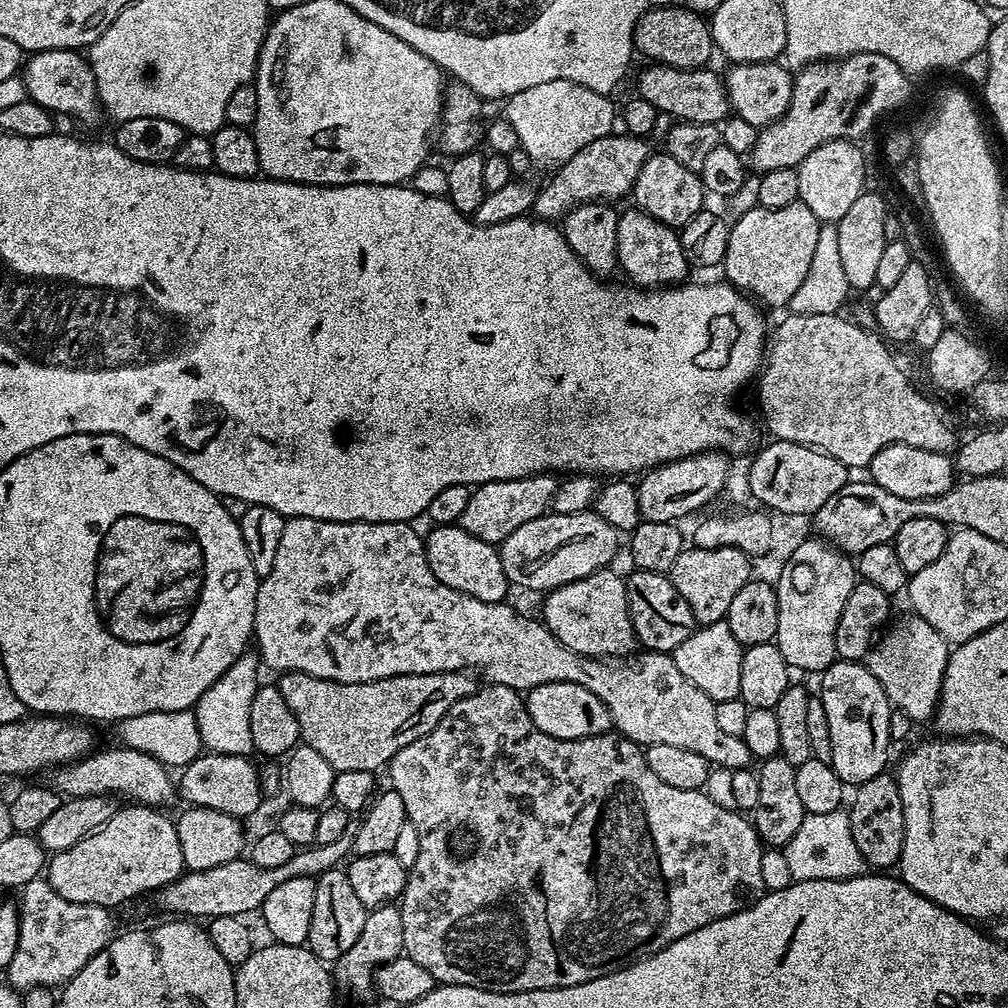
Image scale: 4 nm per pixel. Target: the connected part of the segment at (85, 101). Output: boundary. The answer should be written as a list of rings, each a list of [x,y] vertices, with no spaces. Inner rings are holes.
[[[70,48],[33,52],[22,65],[22,79],[27,99],[38,102],[53,114],[76,116],[76,120],[92,128],[102,117],[98,90],[94,82],[92,67],[79,51]]]

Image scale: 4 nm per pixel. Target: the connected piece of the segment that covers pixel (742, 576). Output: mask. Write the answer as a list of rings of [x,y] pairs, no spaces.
[[[688,546],[682,554],[678,554],[670,579],[674,590],[686,598],[686,606],[690,606],[697,625],[703,626],[727,617],[734,594],[738,594],[738,590],[742,590],[742,586],[753,579],[752,564],[750,557],[742,550],[734,550],[734,546],[710,550]]]

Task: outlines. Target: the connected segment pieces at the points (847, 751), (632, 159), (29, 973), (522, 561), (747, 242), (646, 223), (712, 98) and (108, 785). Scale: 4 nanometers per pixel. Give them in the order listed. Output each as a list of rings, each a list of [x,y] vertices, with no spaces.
[[[837,658],[819,677],[818,697],[826,710],[833,743],[832,769],[845,786],[859,786],[881,775],[888,764],[893,706],[867,663]]]
[[[611,134],[583,146],[573,157],[561,163],[556,173],[548,180],[548,185],[536,193],[534,212],[539,219],[549,222],[559,221],[579,204],[593,202],[616,202],[619,196],[627,197],[638,178],[638,170],[650,155],[647,139],[627,134]]]
[[[47,879],[28,883],[19,896],[18,947],[6,970],[9,983],[18,990],[32,986],[52,988],[69,982],[90,958],[103,952],[115,935],[113,913],[109,909],[97,904],[67,902]]]
[[[595,510],[579,512],[578,514],[558,514],[549,511],[543,516],[534,518],[530,522],[518,526],[510,538],[499,544],[502,570],[506,570],[509,585],[520,588],[529,588],[532,592],[547,594],[558,586],[566,586],[578,578],[586,578],[590,573],[597,572],[599,568],[609,567],[616,556],[616,551],[621,551],[622,536],[610,522],[606,522]]]
[[[799,202],[781,208],[751,206],[730,224],[730,242],[722,265],[723,279],[736,285],[761,305],[784,308],[802,285],[813,261],[822,222]]]
[[[635,206],[629,208],[629,212],[626,212],[626,210],[620,212],[620,221],[618,222],[618,246],[616,247],[616,262],[619,271],[621,273],[624,271],[625,274],[629,276],[629,278],[627,277],[627,279],[631,281],[633,285],[639,286],[645,290],[650,288],[659,288],[661,286],[675,286],[681,283],[681,281],[683,281],[685,277],[687,277],[684,275],[686,275],[687,272],[690,272],[690,265],[688,263],[688,259],[686,258],[686,254],[682,254],[682,242],[680,241],[679,231],[677,231],[677,229],[675,228],[671,228],[670,226],[666,226],[662,222],[658,222],[654,218],[650,218],[650,214],[641,212],[640,209]]]
[[[653,63],[652,68],[648,68],[644,73],[640,76],[640,88],[638,88],[638,94],[645,100],[646,102],[650,102],[650,106],[654,106],[656,108],[657,113],[663,114],[664,112],[668,116],[676,116],[672,118],[679,118],[685,124],[715,124],[719,125],[721,121],[725,119],[729,115],[730,105],[728,103],[728,91],[724,89],[724,82],[721,76],[721,73],[711,72],[711,67],[705,66],[703,68],[671,68],[670,66],[666,66],[665,64],[657,64]]]
[[[115,746],[116,748],[108,748],[105,752],[99,750],[93,751],[84,757],[83,760],[74,760],[71,764],[61,764],[59,768],[51,773],[51,787],[60,793],[61,797],[70,796],[110,796],[113,798],[121,798],[125,796],[125,801],[137,802],[145,807],[166,808],[172,800],[176,798],[176,784],[171,780],[168,773],[169,769],[161,762],[149,756],[146,753],[139,752],[136,749],[125,746]]]

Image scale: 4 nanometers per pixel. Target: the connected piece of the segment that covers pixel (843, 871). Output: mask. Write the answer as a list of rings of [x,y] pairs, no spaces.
[[[841,810],[830,814],[807,814],[802,826],[798,826],[798,831],[794,838],[782,849],[784,864],[788,867],[788,872],[792,875],[793,881],[798,880],[849,880],[855,876],[863,876],[866,872],[866,865],[862,858],[862,850],[854,843],[854,834],[850,830],[850,818],[847,811]]]

